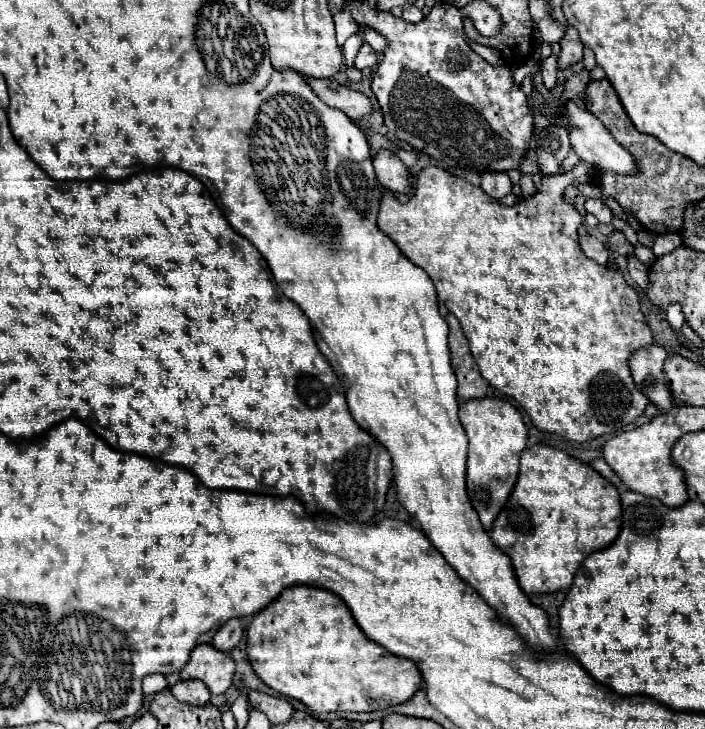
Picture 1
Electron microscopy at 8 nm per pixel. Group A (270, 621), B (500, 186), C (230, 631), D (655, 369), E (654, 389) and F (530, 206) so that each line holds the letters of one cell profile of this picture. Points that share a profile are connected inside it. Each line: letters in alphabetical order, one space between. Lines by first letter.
A
B
C
D E
F

